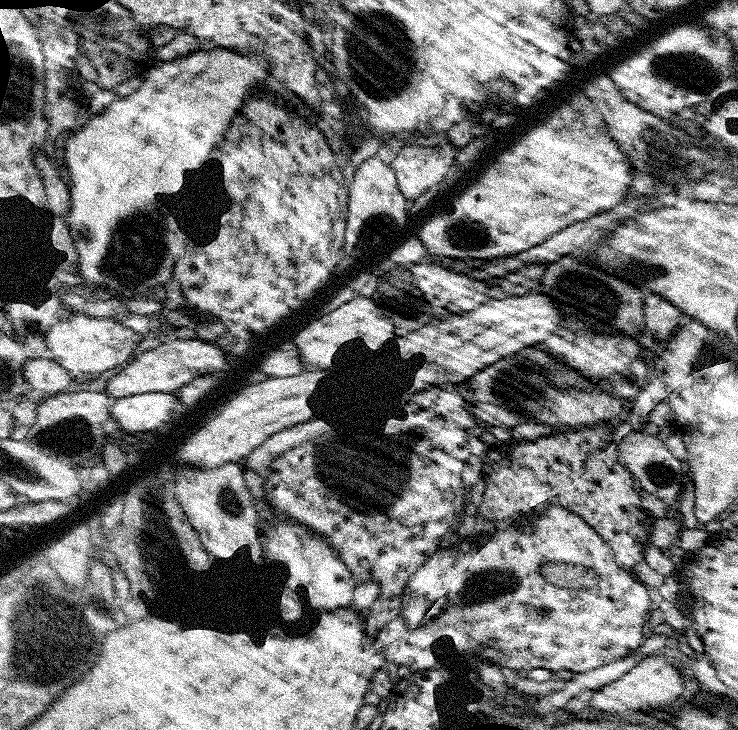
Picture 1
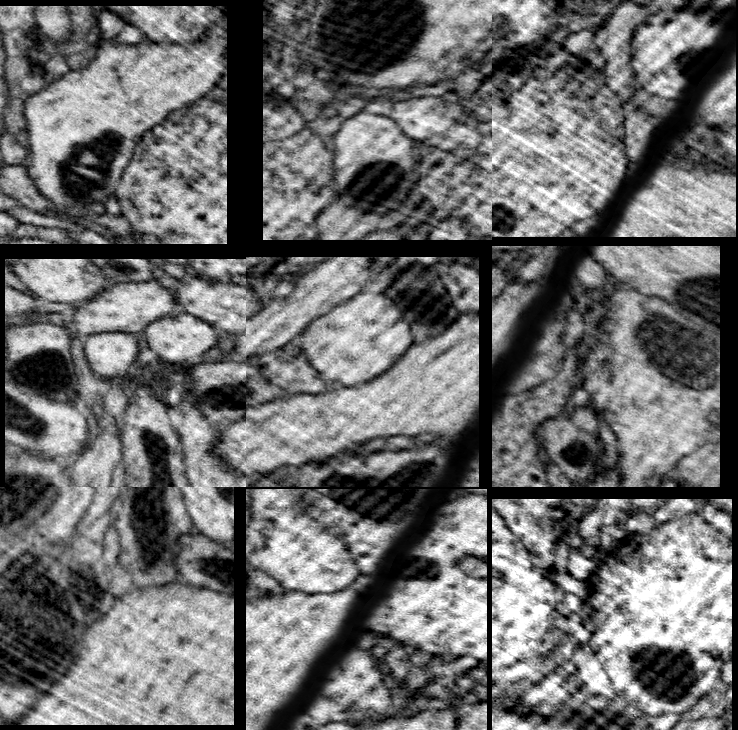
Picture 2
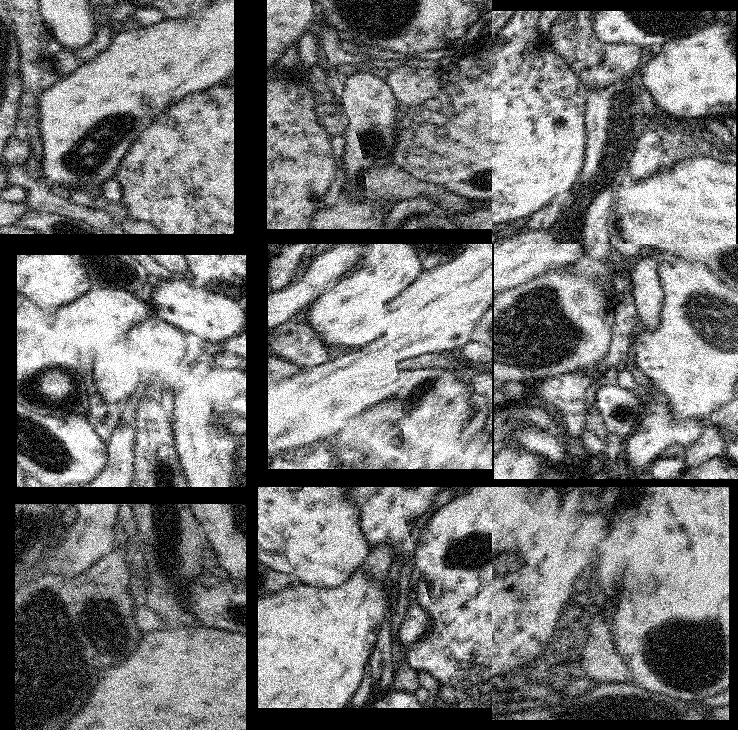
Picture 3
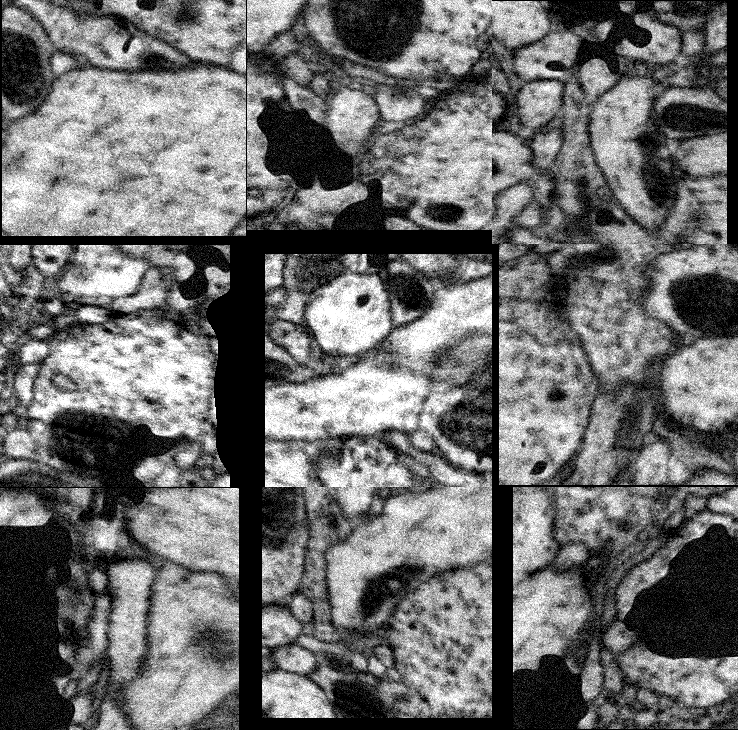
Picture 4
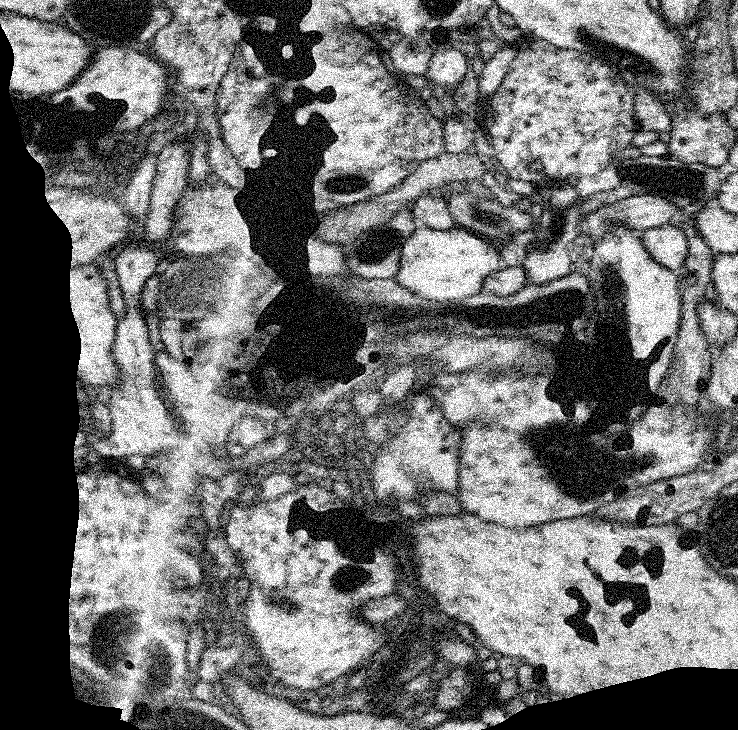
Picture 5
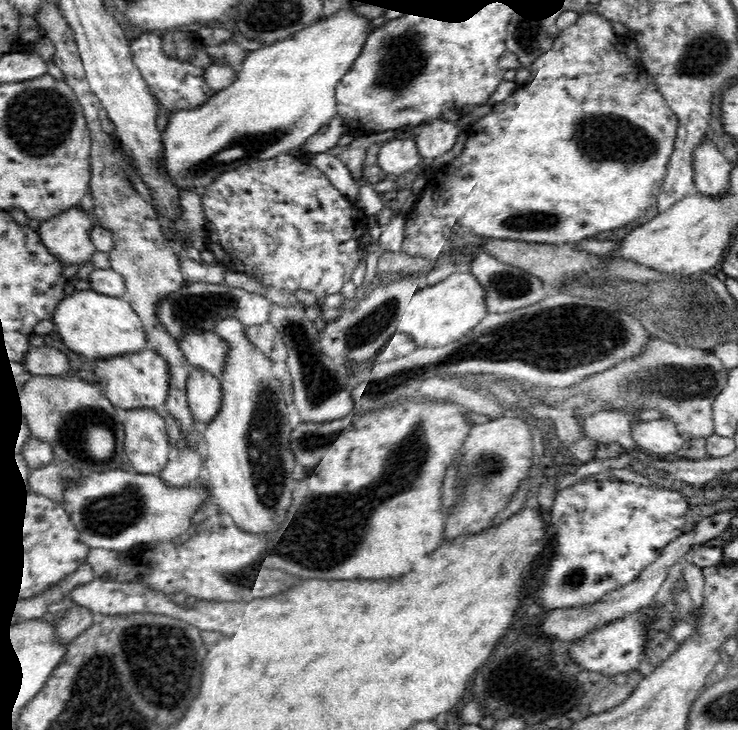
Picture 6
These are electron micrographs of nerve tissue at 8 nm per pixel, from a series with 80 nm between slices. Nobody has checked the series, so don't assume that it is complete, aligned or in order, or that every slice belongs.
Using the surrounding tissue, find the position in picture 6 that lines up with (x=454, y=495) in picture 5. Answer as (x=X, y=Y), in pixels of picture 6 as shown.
(x=444, y=534)

